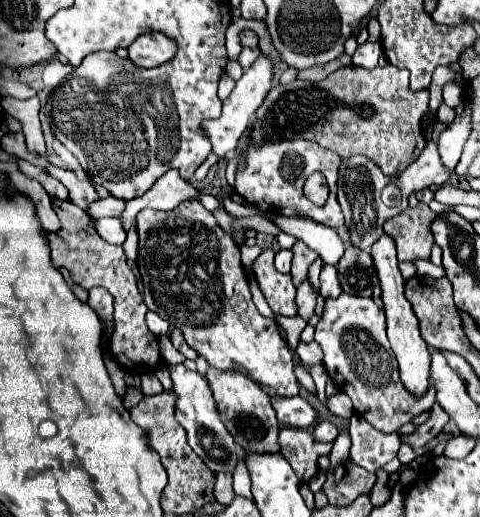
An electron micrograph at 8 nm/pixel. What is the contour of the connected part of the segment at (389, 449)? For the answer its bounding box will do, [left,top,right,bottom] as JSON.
[349,415,401,471]

